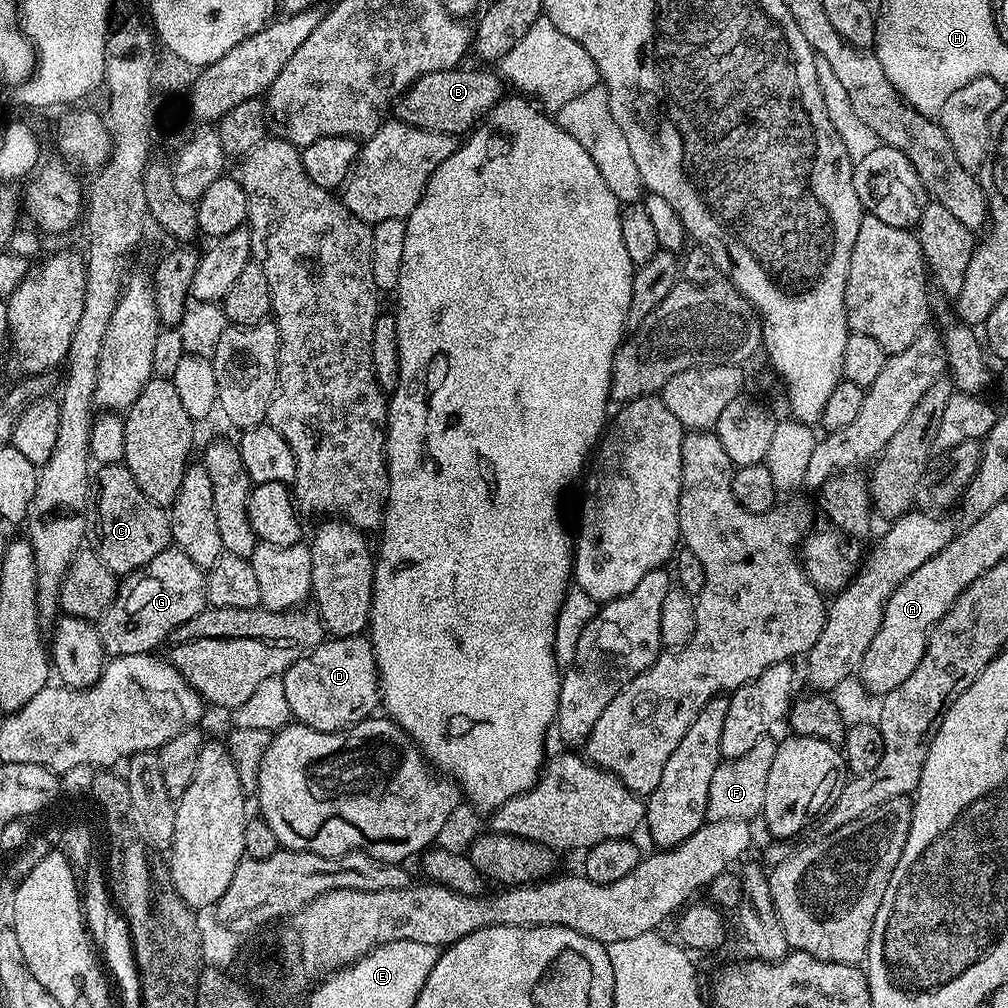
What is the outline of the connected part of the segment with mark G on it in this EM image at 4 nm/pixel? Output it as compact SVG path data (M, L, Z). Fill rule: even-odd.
M175 546L158 554L158 558L140 571L131 572L126 578L129 588L121 587L117 591L115 602L98 621L105 653L109 657L155 653L156 647L163 640L167 641L182 622L190 622L190 618L206 607L205 579L205 569L190 562L190 558Z

